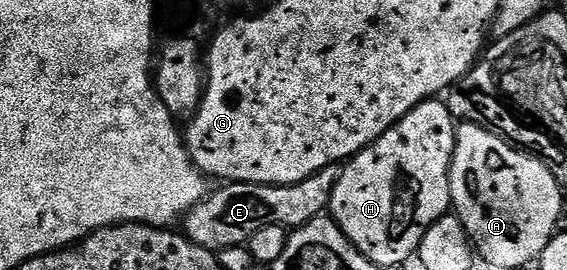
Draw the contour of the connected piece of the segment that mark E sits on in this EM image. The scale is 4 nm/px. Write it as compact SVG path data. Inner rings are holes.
M335 164L287 186L269 186L251 182L232 182L223 190L207 193L206 197L190 209L184 219L185 237L197 246L211 252L221 252L230 246L249 243L260 228L285 226L297 228L327 213L330 197L342 175L342 166Z

